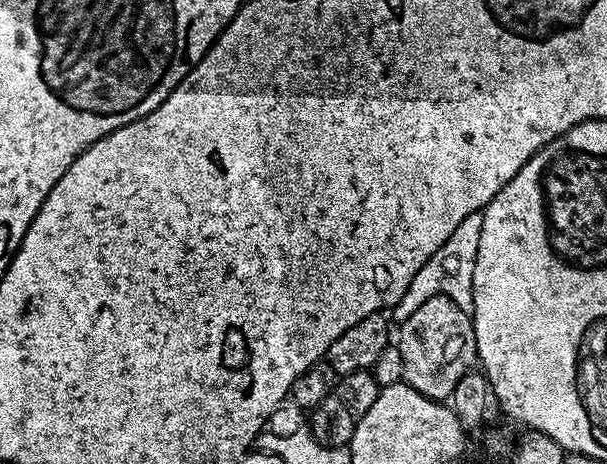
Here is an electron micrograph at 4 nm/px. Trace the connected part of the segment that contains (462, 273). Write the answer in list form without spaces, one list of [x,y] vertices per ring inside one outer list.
[[[482,211],[468,213],[468,217],[460,221],[456,233],[452,233],[452,237],[448,237],[448,241],[444,241],[444,245],[440,245],[440,249],[436,249],[432,257],[428,257],[424,269],[420,269],[420,273],[412,277],[412,285],[408,285],[404,297],[400,297],[400,301],[392,308],[395,320],[401,321],[412,317],[412,313],[416,313],[416,309],[420,309],[420,305],[424,305],[428,297],[437,295],[446,295],[452,301],[456,301],[460,309],[473,312],[472,273],[476,269],[476,253],[480,249],[480,229],[484,229]]]

